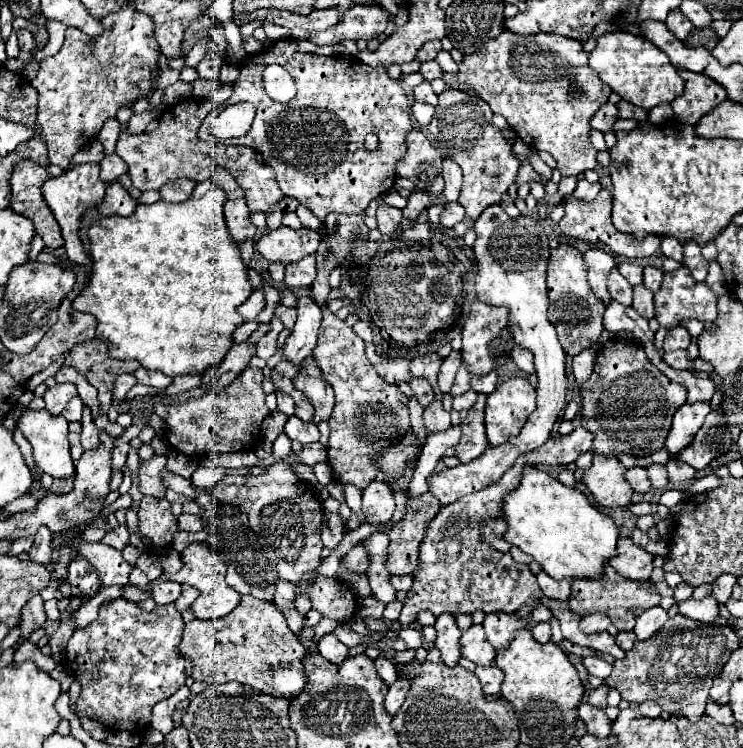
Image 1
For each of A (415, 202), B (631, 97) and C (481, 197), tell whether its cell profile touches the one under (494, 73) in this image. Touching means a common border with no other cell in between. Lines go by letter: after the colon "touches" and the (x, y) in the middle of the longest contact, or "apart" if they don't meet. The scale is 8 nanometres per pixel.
A: apart
B: touches (598, 74)
C: touches (488, 105)

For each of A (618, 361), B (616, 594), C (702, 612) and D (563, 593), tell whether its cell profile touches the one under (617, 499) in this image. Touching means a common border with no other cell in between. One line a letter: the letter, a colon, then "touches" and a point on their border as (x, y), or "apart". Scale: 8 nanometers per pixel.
A: touches (606, 455)
B: apart
C: apart
D: apart

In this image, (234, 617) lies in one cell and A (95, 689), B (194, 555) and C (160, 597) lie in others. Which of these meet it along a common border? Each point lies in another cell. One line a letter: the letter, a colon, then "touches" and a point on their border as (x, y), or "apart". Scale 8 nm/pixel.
A: touches (182, 653)
B: touches (223, 616)
C: apart

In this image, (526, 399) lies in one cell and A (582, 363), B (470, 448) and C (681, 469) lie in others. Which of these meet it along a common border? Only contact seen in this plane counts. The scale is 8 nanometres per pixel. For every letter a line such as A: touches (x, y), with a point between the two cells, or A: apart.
A: apart
B: touches (484, 422)
C: apart

